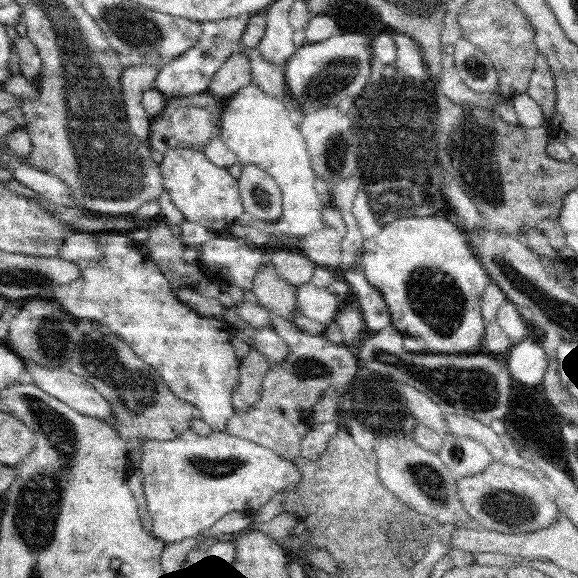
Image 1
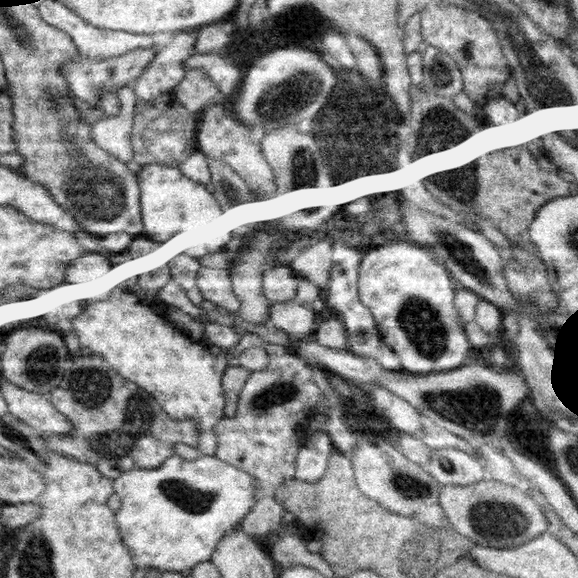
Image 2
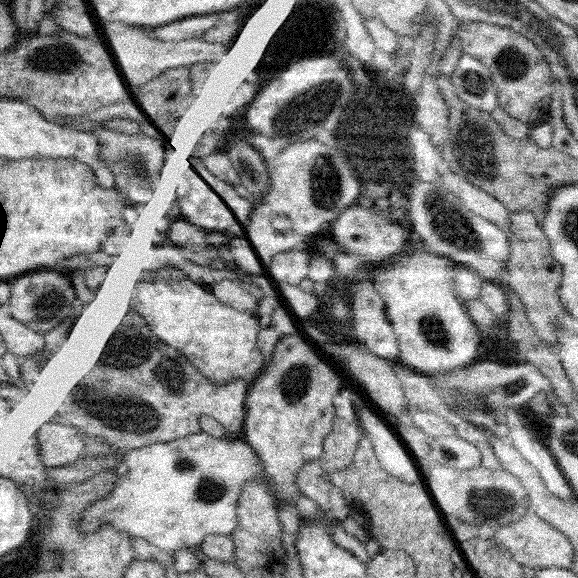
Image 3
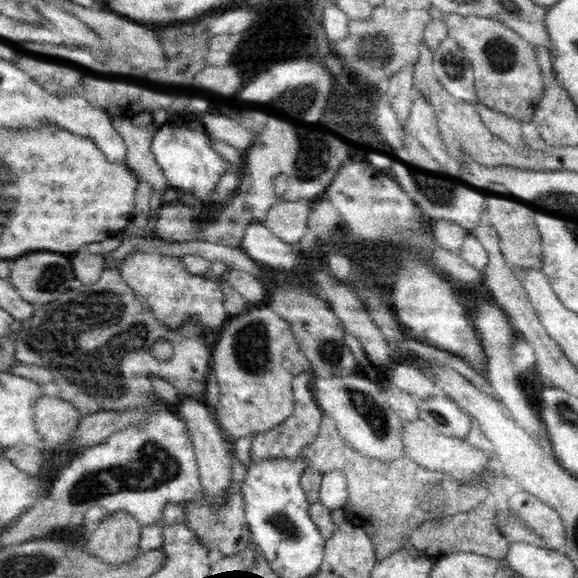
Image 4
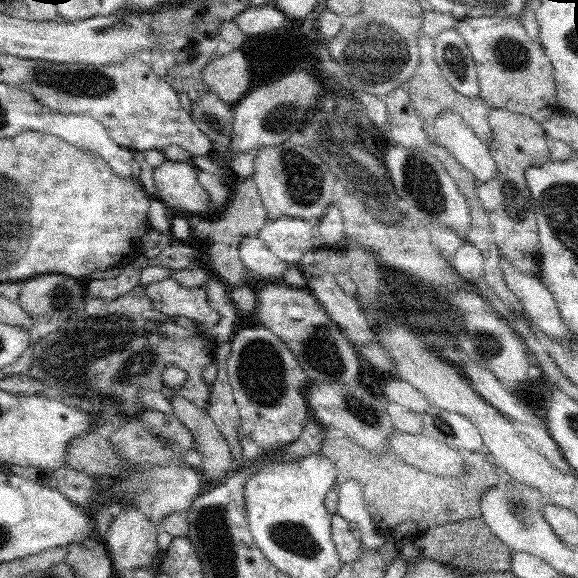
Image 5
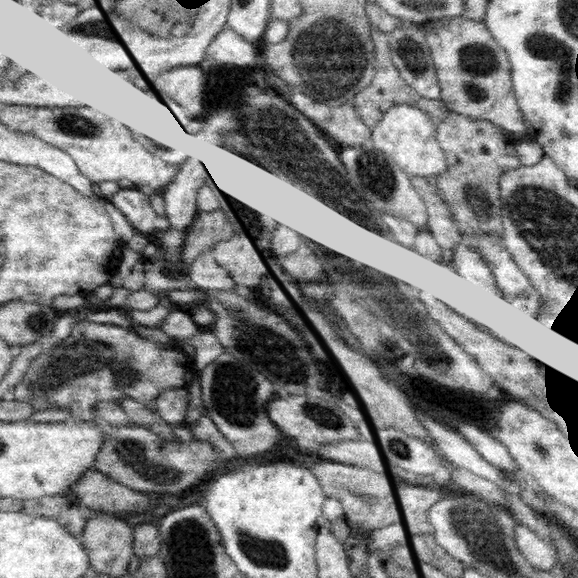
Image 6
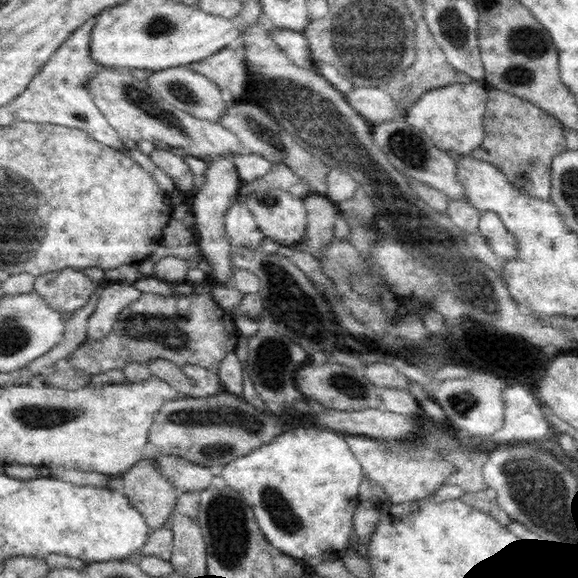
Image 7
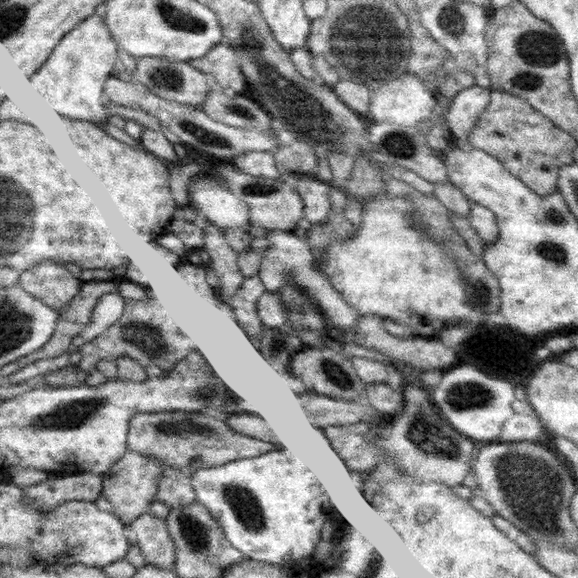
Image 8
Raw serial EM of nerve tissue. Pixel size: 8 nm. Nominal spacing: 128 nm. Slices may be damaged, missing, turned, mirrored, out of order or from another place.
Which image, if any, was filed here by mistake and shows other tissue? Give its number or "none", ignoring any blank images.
none

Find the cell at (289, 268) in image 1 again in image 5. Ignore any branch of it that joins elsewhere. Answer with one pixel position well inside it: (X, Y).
(288, 238)

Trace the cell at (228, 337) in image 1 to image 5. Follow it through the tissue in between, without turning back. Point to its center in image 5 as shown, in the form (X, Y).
(171, 297)

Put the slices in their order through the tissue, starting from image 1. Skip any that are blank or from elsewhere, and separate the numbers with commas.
1, 2, 3, 4, 5, 6, 7, 8

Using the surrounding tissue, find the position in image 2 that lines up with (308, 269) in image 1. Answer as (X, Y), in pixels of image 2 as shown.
(293, 294)

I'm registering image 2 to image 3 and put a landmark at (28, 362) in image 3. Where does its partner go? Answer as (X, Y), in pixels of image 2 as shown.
(26, 414)

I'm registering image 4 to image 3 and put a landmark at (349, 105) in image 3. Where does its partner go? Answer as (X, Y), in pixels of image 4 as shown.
(339, 93)

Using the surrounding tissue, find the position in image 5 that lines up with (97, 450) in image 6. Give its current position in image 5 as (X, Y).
(123, 423)

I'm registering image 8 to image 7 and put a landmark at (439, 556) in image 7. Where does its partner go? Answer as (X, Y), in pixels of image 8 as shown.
(429, 558)

